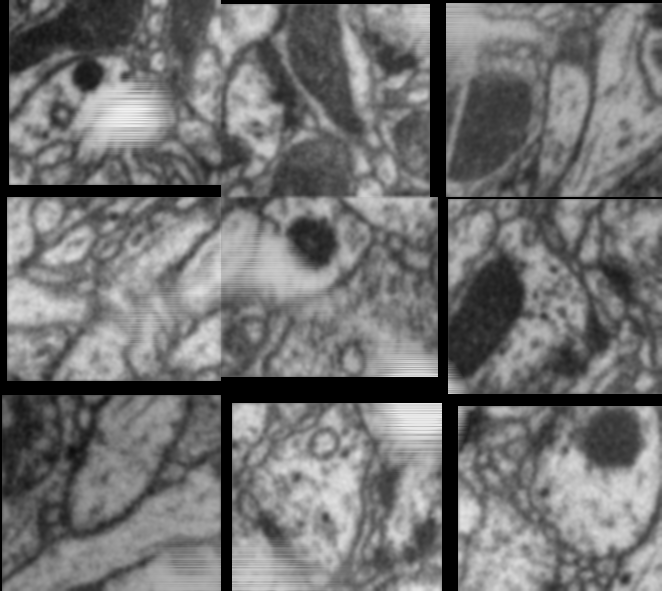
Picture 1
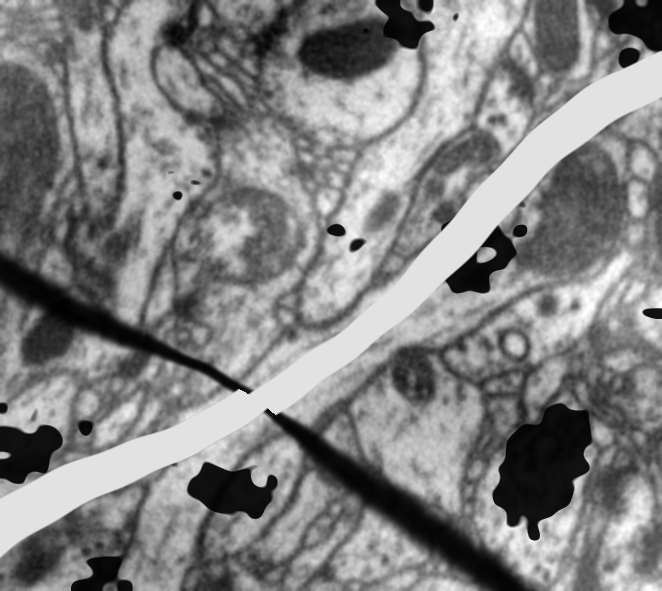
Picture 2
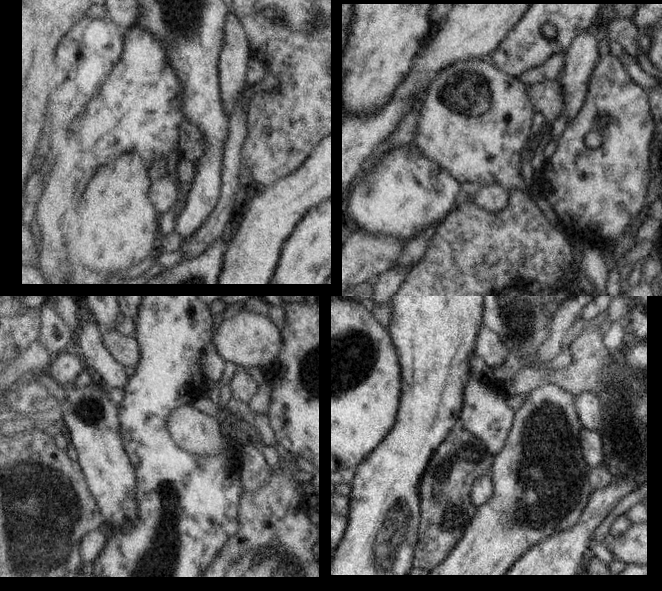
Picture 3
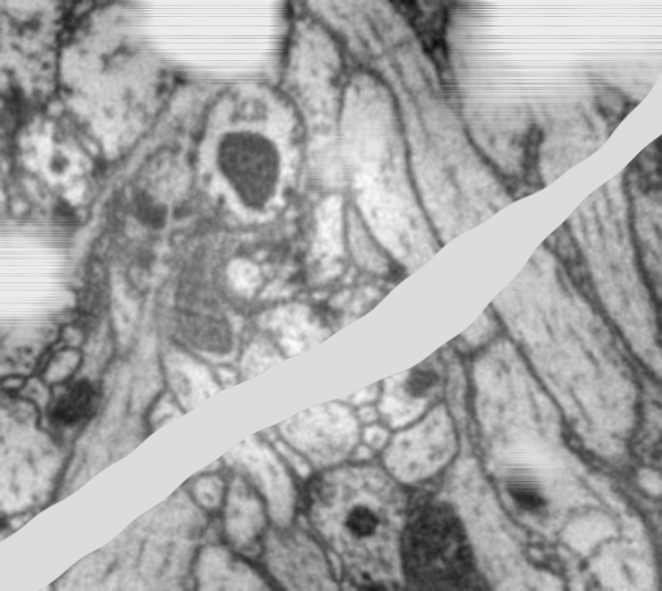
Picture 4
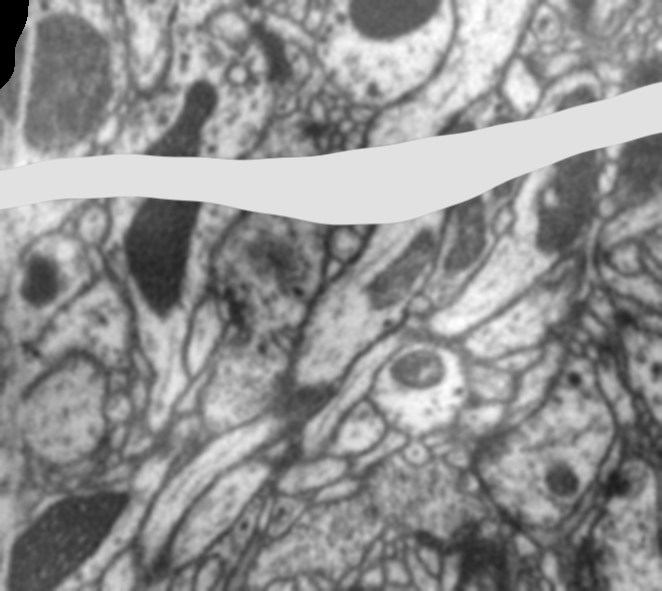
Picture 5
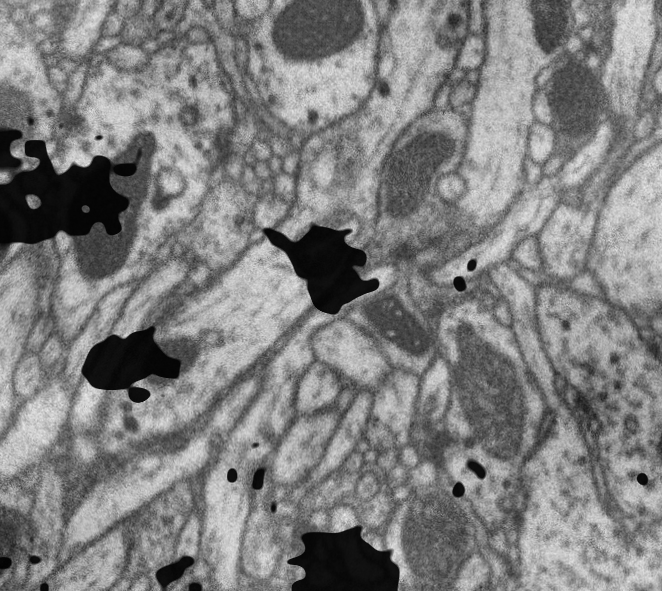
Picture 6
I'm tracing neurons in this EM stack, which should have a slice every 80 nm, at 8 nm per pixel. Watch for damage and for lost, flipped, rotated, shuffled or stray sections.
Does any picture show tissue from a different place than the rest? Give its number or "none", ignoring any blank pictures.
4

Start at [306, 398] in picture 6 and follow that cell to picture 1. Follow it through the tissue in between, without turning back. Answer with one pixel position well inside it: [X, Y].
[310, 236]

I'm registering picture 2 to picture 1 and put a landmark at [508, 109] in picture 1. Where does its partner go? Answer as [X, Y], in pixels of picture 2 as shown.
[28, 121]

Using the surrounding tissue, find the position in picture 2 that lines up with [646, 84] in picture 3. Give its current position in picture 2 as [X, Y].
[596, 424]

